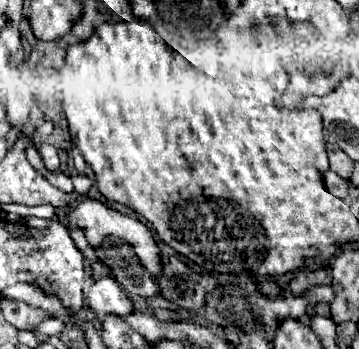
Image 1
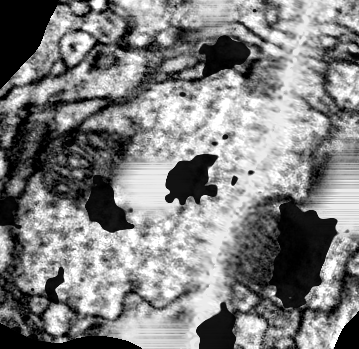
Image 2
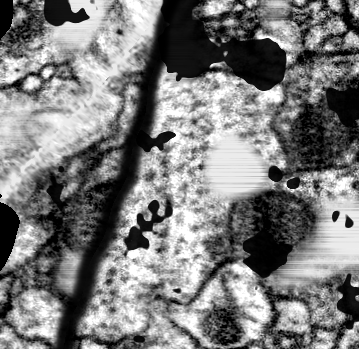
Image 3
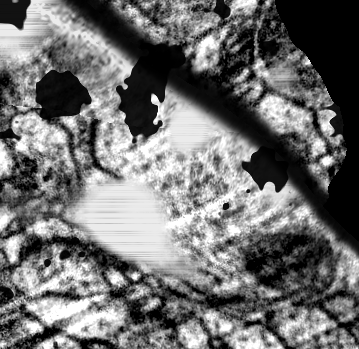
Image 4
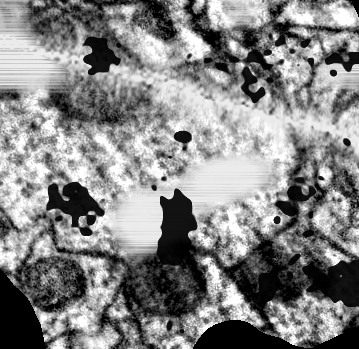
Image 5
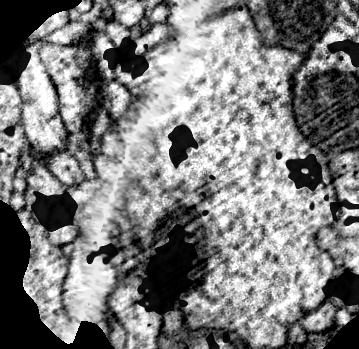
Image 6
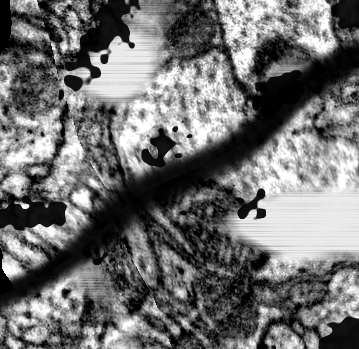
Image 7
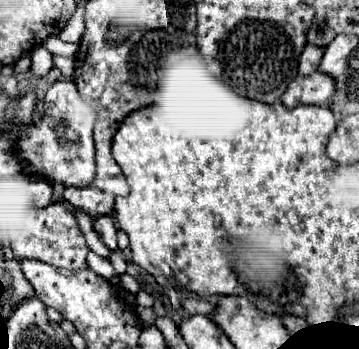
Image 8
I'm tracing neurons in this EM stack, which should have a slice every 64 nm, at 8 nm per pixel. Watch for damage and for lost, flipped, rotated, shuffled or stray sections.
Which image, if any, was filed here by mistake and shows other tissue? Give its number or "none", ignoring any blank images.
none

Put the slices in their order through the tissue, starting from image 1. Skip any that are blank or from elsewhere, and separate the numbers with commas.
1, 7, 5, 2, 3, 6, 4, 8

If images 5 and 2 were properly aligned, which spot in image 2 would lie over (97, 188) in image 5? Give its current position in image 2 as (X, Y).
(152, 238)

